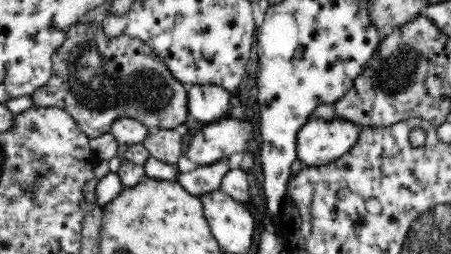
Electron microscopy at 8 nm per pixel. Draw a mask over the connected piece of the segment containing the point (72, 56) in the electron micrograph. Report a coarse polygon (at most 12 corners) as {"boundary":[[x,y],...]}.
{"boundary":[[73,24],[33,107],[88,138],[175,130],[186,85],[142,39]]}

